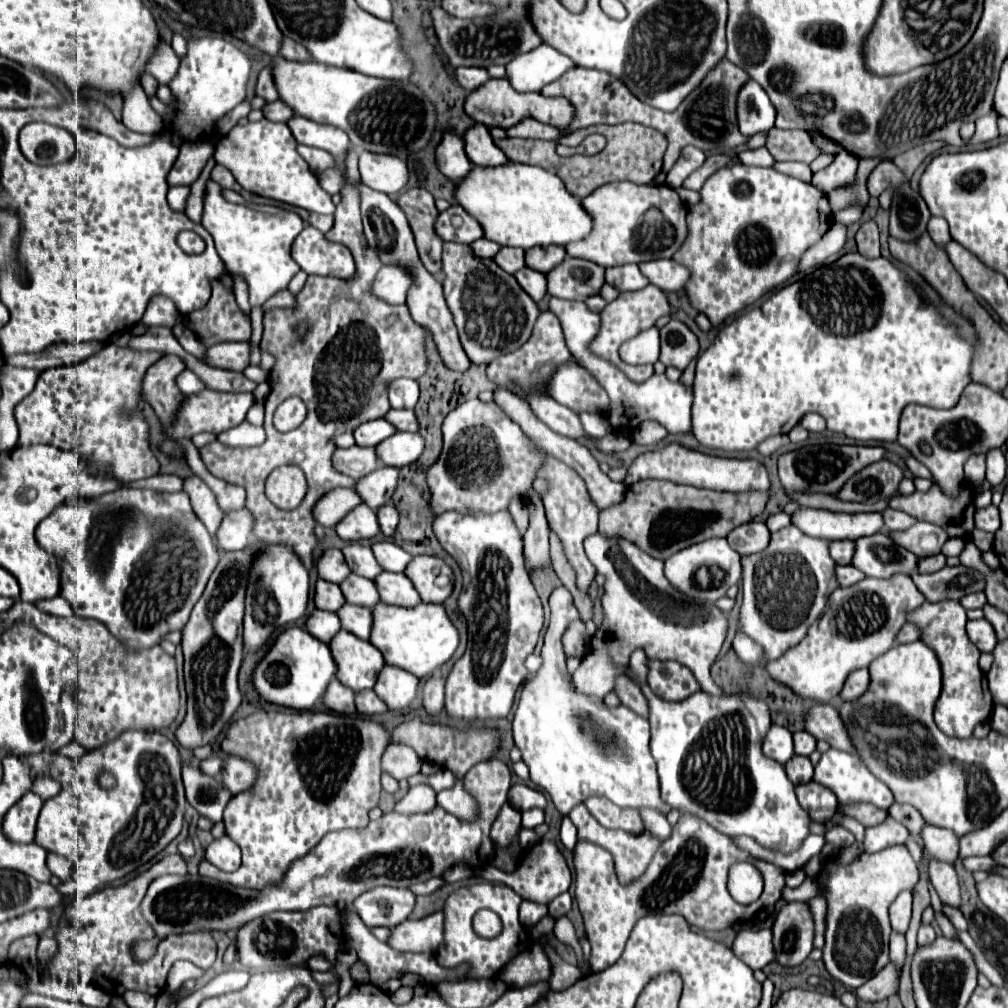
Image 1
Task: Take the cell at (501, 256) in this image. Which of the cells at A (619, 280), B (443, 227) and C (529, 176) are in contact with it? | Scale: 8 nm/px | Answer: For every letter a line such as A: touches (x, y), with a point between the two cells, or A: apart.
A: apart
B: apart
C: touches (514, 246)

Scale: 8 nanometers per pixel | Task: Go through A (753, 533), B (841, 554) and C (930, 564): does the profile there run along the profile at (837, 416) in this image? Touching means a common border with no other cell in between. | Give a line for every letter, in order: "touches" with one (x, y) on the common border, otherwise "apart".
A: apart
B: apart
C: apart

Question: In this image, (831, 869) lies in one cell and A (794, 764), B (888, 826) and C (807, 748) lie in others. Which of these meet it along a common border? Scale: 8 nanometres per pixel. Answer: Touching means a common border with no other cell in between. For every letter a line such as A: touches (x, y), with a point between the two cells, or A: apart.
A: apart
B: touches (884, 847)
C: apart

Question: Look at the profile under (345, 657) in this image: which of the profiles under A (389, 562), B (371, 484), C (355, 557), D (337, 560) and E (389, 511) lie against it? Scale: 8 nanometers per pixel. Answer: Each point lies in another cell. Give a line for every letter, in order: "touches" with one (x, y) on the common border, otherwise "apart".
A: apart
B: apart
C: apart
D: apart
E: apart

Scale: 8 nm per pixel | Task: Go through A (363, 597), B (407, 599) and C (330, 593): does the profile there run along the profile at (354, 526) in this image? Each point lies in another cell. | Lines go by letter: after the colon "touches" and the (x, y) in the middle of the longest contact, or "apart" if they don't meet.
A: apart
B: apart
C: apart

